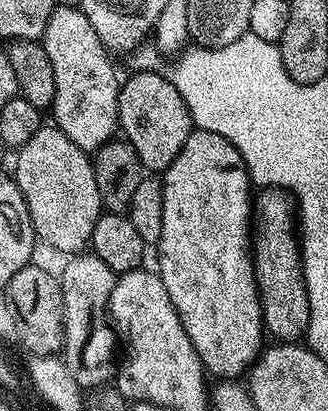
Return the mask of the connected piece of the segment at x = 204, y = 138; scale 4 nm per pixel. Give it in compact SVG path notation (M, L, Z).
M195 129L190 132L188 141L184 141L184 149L180 149L176 161L172 161L172 165L161 176L161 180L162 192L164 193L164 229L160 241L156 245L156 251L158 251L157 274L162 276L164 289L168 289L168 297L172 297L172 305L176 305L176 313L200 357L203 368L211 376L218 375L214 377L219 380L237 380L249 372L250 364L258 358L264 347L264 342L262 343L262 335L264 336L262 306L258 296L258 286L254 276L254 260L252 258L252 184L250 175L246 172L242 155L236 149L236 145L232 145L232 141L220 137L220 133Z

